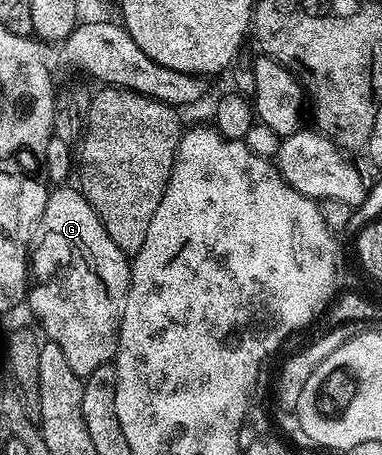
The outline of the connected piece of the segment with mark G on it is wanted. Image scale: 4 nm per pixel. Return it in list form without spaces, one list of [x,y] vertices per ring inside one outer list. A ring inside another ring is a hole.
[[[56,187],[49,192],[46,207],[36,222],[34,240],[30,245],[31,285],[26,305],[32,308],[35,324],[42,333],[44,328],[43,336],[62,347],[66,363],[70,363],[71,369],[83,379],[98,371],[98,367],[109,364],[120,346],[120,320],[128,294],[130,257],[116,246],[110,235],[106,235],[106,227],[102,227],[98,215],[79,188],[64,188]]]

